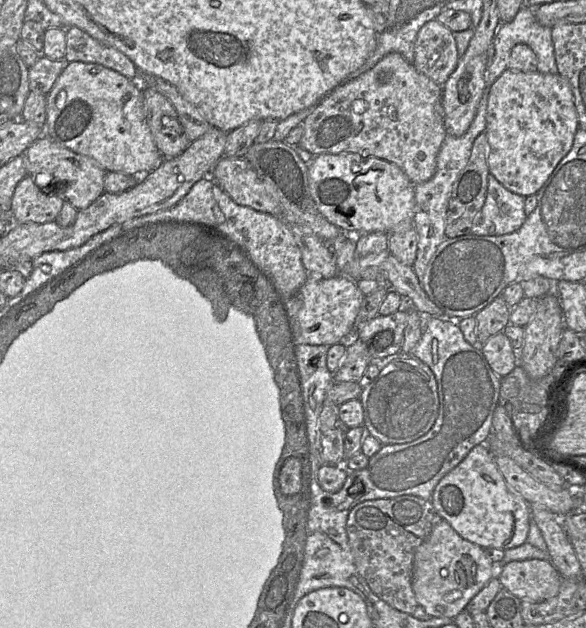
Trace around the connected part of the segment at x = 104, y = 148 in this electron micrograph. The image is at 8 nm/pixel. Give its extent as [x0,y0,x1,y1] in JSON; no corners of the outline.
[44,61,163,177]

